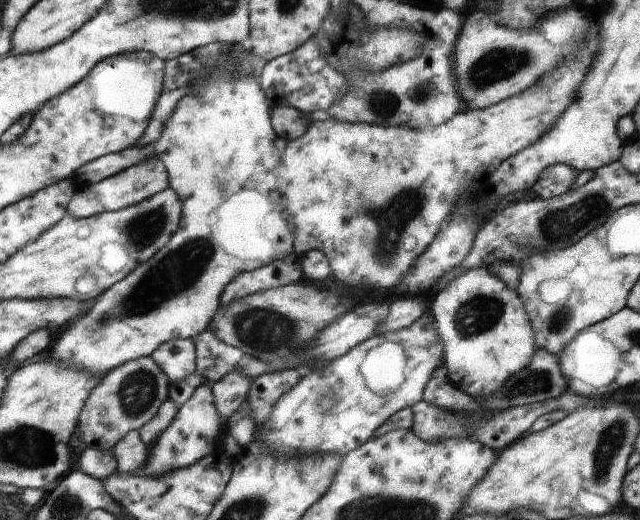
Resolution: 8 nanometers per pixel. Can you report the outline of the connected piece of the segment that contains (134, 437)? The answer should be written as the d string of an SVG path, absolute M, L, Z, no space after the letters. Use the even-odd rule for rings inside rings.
M138 430L130 432L112 450L119 461L119 471L133 473L143 467L149 457L149 448L144 445Z

